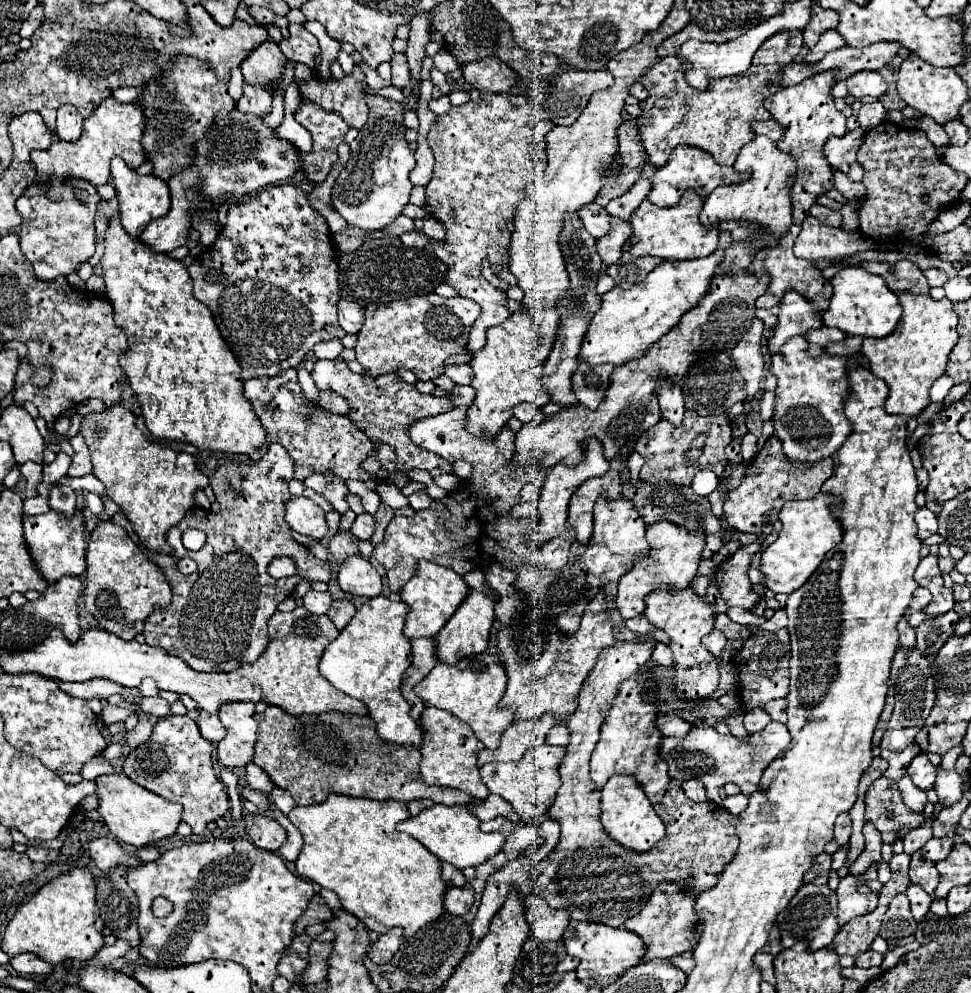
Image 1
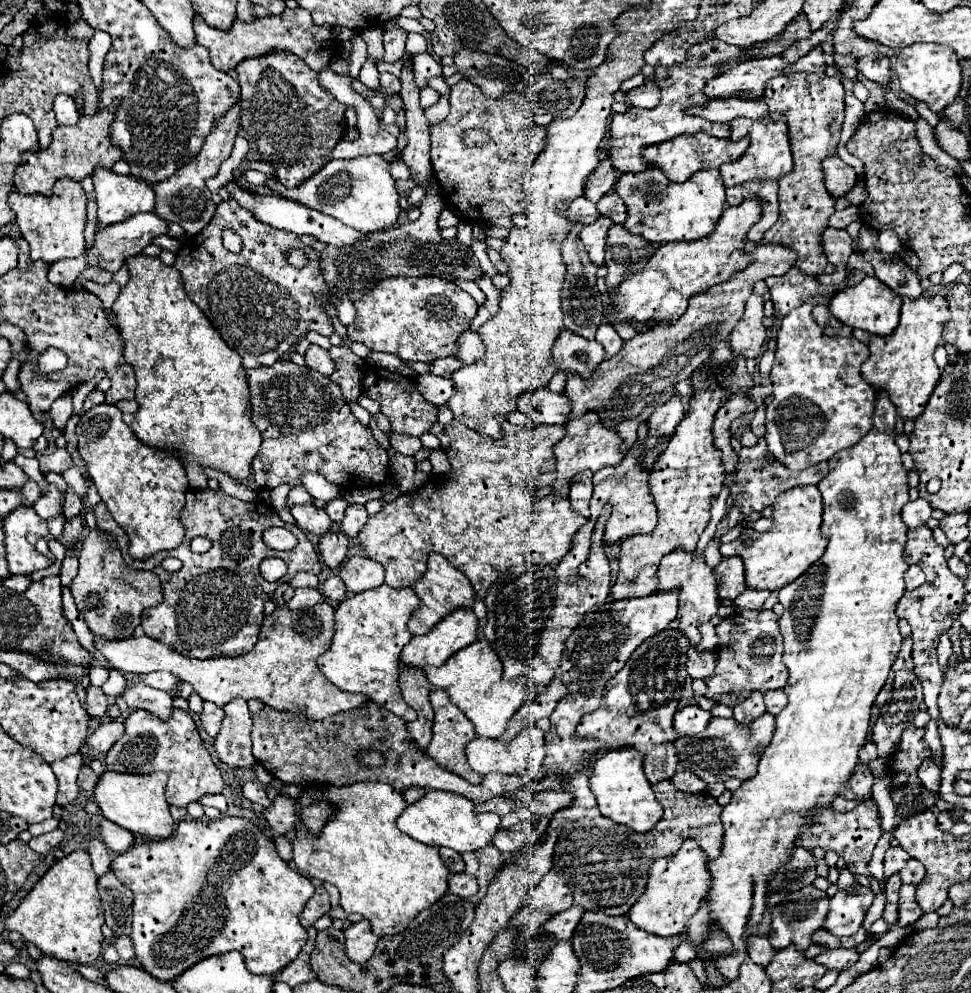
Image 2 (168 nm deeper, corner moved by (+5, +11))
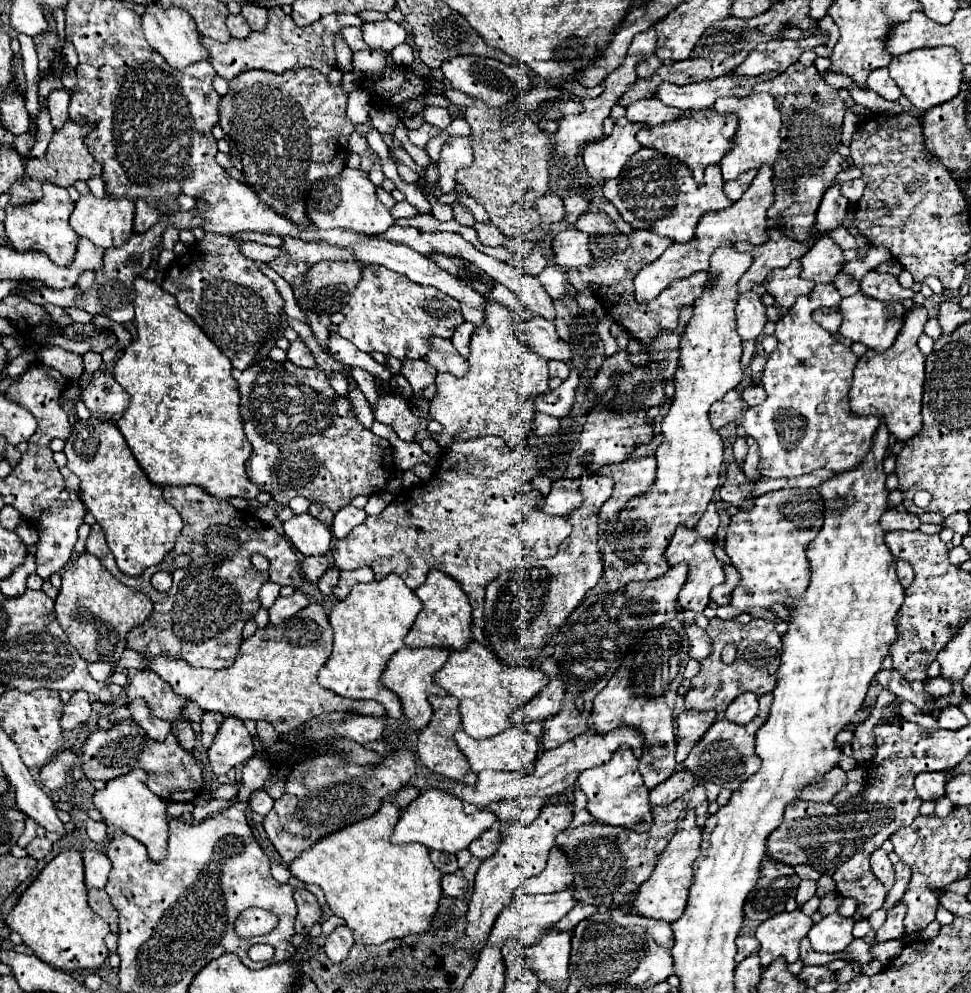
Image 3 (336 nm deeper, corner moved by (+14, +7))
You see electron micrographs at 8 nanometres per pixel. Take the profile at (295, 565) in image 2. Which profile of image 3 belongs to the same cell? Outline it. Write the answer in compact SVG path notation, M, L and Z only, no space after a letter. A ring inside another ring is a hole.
M164 486L162 488L162 496L164 500L174 506L178 510L178 514L182 516L184 520L184 528L176 540L176 548L166 556L166 560L158 566L152 566L148 568L142 576L138 578L132 578L132 576L126 576L118 570L116 562L114 562L114 556L106 544L106 538L104 538L104 532L100 528L100 524L94 524L92 526L92 532L86 540L86 552L96 556L104 568L108 572L112 572L112 576L116 580L120 580L122 584L138 590L138 592L144 592L152 602L154 602L154 610L150 614L150 618L132 628L126 636L126 648L130 650L136 650L144 656L166 656L166 658L182 658L186 660L190 666L204 666L204 668L214 668L214 670L222 670L222 668L228 668L234 664L236 660L236 654L238 654L238 648L242 644L242 628L248 620L254 618L254 614L258 612L260 608L260 600L258 600L258 590L264 582L276 582L280 586L294 586L298 588L302 584L302 574L298 572L298 562L296 562L296 554L292 550L292 546L288 544L288 540L284 536L280 536L270 524L264 524L260 522L258 518L254 518L250 512L240 512L236 508L232 508L230 502L224 502L224 500L216 500L212 496L206 496L206 492L202 492L202 488L196 488L196 486ZM254 552L260 552L268 558L270 562L270 568L268 572L258 572L252 562L250 562L250 556ZM180 554L186 554L190 556L190 568L188 570L182 570L182 568L176 568L174 570L174 558L180 556ZM156 572L170 572L172 578L174 578L174 584L168 592L158 592L152 584L150 584L150 578L152 574Z

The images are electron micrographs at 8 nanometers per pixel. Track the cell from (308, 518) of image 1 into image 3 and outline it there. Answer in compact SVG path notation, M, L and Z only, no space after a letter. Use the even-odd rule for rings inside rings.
M300 514L284 522L284 532L304 556L326 554L332 544L332 534L328 526L324 526L310 514Z

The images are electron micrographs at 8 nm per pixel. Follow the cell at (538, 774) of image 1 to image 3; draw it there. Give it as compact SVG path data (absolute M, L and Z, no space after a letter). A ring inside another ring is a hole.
M522 726L510 728L498 736L486 738L486 740L474 740L464 730L458 730L454 734L458 748L466 754L470 768L478 774L482 770L518 770L524 774L530 774L534 770L534 762L538 758L538 740L532 734L526 734Z

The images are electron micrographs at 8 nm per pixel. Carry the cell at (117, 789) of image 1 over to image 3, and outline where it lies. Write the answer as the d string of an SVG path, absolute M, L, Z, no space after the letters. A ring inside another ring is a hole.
M132 770L120 778L114 778L106 784L104 790L94 794L94 806L100 810L106 822L114 824L116 828L124 830L128 836L136 838L146 846L148 858L152 862L160 862L166 858L168 848L168 814L166 814L166 800L160 800L154 792L146 786L146 772Z

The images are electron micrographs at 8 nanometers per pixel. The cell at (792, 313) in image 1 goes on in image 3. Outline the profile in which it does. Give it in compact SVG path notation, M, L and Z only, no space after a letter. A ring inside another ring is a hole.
M796 260L786 268L772 270L766 276L764 286L776 298L776 306L792 308L792 304L796 302L796 296L812 292L814 282L800 278L800 260Z

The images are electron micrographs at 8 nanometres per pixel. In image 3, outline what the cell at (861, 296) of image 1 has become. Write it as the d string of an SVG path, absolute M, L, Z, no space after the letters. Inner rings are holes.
M862 292L844 298L840 302L840 310L842 310L844 320L842 320L838 334L842 334L844 338L850 338L852 342L862 342L864 346L868 346L870 350L876 350L876 352L886 352L894 344L894 340L900 334L900 328L904 324L904 316L906 316L906 310L900 302L894 302L894 300L880 302L880 300L864 296Z

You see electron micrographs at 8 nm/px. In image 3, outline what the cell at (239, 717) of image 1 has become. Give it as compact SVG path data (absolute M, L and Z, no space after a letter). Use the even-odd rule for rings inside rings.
M226 718L216 734L214 744L208 748L208 764L216 776L228 774L236 764L246 762L254 754L252 736L238 718Z

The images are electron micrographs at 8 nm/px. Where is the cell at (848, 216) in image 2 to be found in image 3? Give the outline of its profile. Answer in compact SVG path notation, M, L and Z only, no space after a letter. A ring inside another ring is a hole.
M840 226L840 230L834 230L832 234L832 240L842 248L842 250L850 250L850 248L858 248L856 246L856 238L852 234L848 234L848 230L844 226Z

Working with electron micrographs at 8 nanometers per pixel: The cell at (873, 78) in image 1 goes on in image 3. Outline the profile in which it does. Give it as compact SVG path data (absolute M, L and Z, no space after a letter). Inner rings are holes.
M886 68L880 70L872 70L868 76L868 88L874 90L876 94L880 94L884 100L898 100L902 96L900 88L896 86L896 82L888 76Z

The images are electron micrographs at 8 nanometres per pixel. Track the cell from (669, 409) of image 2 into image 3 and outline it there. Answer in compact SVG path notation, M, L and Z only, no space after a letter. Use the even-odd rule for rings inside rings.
M654 436L648 444L638 444L624 462L612 464L608 468L600 468L600 476L614 478L614 492L612 496L602 504L600 518L610 520L616 518L620 508L628 504L630 498L636 494L648 490L656 476L656 458L654 450L662 442L662 436Z

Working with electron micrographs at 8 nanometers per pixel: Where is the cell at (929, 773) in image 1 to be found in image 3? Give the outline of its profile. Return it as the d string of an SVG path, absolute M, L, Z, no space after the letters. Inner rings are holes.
M922 772L916 776L914 786L922 800L938 800L946 794L946 772Z

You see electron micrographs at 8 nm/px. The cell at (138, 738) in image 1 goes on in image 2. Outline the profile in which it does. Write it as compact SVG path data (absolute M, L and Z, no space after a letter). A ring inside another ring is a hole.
M115 720L115 722L109 722L109 724L101 724L89 738L87 738L87 744L95 750L93 758L101 758L109 752L109 748L117 742L117 738L121 736L121 732L125 732L125 724Z

